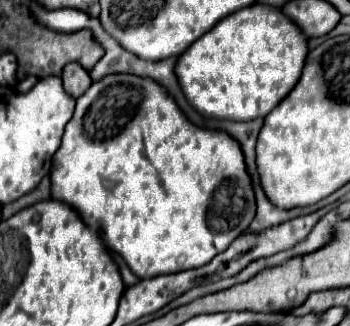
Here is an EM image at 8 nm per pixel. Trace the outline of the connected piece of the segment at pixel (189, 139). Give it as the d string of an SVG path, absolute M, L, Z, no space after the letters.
M133 74L103 76L101 80L93 82L83 96L77 98L75 114L67 122L63 142L53 158L51 196L71 204L83 216L85 224L91 230L97 230L103 236L105 244L127 262L127 266L133 270L133 274L137 278L153 278L159 274L173 274L173 272L205 266L209 260L213 260L213 256L221 254L239 234L243 234L249 228L251 220L255 218L255 210L257 210L251 176L247 174L245 156L243 156L239 142L223 130L205 130L205 128L191 124L187 120L187 116L181 112L181 108L175 104L175 100L165 92L165 88L161 88L161 84L157 84L155 80L149 80L149 78L133 76Z

